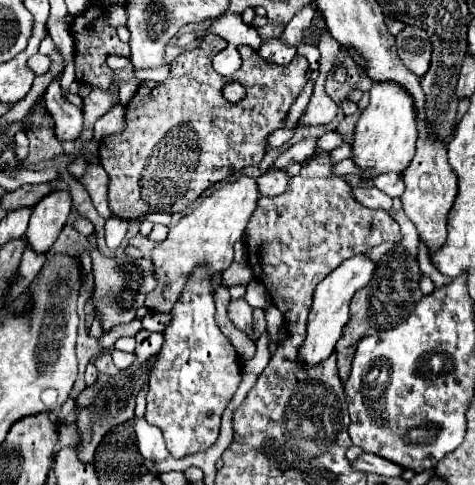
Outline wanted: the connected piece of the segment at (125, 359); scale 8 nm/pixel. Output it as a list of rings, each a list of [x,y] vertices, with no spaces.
[[[117,349],[111,351],[112,360],[119,370],[127,369],[136,359],[134,352],[123,352]]]

